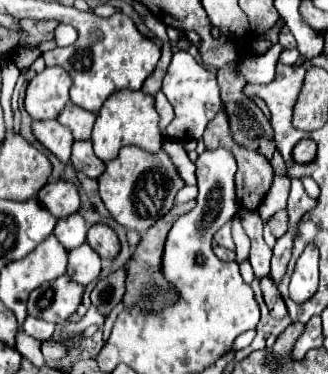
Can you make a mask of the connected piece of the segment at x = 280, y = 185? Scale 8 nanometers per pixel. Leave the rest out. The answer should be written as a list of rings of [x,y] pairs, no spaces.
[[[274,176],[274,184],[272,184],[270,192],[266,194],[262,206],[258,208],[258,214],[262,216],[264,222],[268,222],[274,212],[286,208],[288,192],[290,192],[290,180],[286,176]]]

